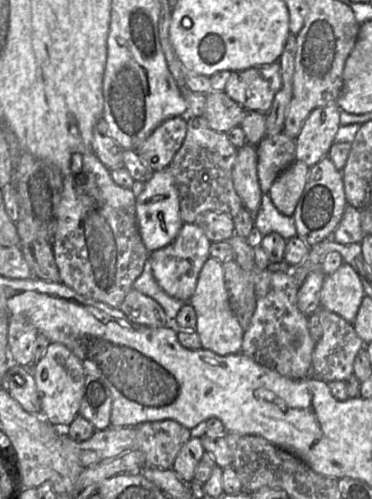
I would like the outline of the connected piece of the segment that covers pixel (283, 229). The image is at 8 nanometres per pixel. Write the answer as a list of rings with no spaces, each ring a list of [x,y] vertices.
[[[268,193],[262,195],[260,208],[254,217],[254,226],[263,236],[271,232],[280,234],[285,240],[297,236],[294,217],[279,212]]]

